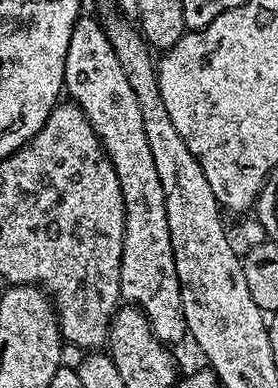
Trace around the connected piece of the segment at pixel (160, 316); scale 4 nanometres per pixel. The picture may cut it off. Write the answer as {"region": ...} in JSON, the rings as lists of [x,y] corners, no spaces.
{"region":[[[94,16],[86,17],[79,17],[72,28],[72,40],[68,40],[66,45],[68,54],[64,60],[64,90],[92,124],[120,180],[126,213],[120,264],[122,298],[144,312],[152,332],[159,340],[175,344],[182,337],[185,339],[188,331],[182,311],[180,280],[176,276],[176,260],[172,256],[172,240],[168,236],[164,188],[160,188],[156,160],[152,160],[148,136],[144,136],[144,120],[140,120],[136,92],[132,92],[128,76],[124,76],[124,68],[120,68],[120,60],[116,60],[116,52],[112,52],[112,44],[101,21]]]}

